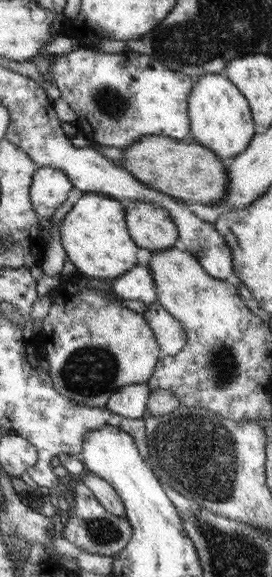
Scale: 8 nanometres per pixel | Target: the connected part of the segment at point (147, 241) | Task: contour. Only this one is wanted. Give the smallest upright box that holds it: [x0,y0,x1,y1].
[126,201,180,253]

